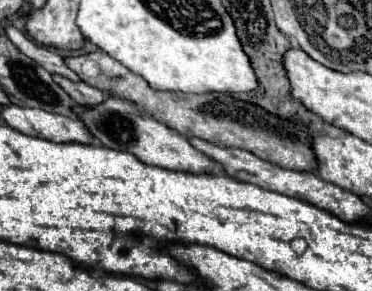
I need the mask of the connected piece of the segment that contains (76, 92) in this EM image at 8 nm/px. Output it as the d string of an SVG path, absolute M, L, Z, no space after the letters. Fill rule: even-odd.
M52 75L54 83L58 83L76 105L98 105L98 101L104 101L104 93L100 89L94 89L82 81L70 81L62 75Z

